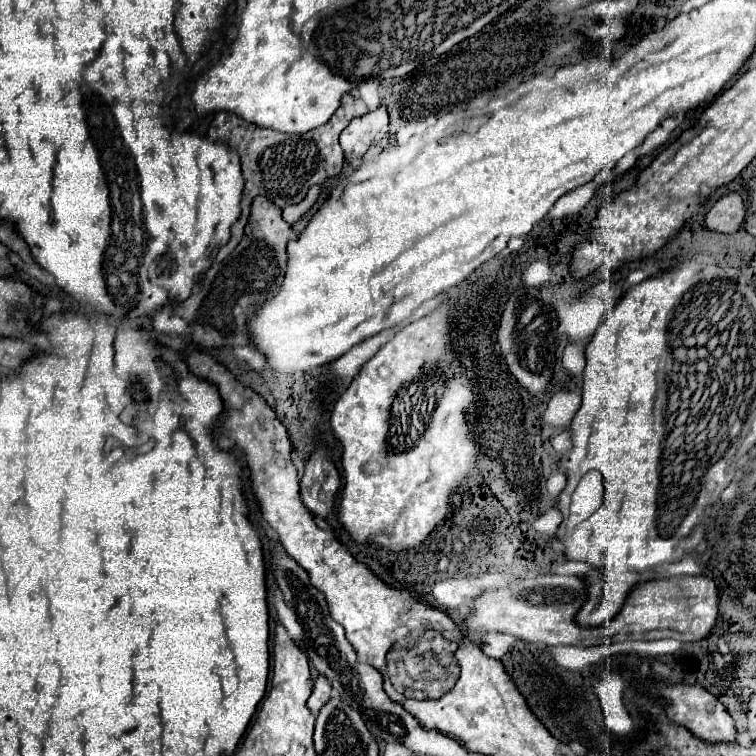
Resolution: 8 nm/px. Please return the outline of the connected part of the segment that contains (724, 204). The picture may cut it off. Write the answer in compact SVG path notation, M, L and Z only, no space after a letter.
M728 193L720 201L712 205L712 209L706 215L706 225L712 231L720 233L734 233L738 231L740 223L744 221L744 201L738 193Z

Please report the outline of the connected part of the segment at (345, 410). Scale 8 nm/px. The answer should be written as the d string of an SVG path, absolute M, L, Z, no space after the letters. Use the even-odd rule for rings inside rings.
M442 303L438 309L434 309L420 321L402 329L368 363L364 363L362 371L354 377L348 391L336 401L330 423L332 423L336 437L342 441L342 447L344 447L342 465L344 465L344 475L346 475L346 485L344 485L344 491L340 497L340 513L338 515L340 515L340 523L350 531L350 535L356 543L380 543L382 547L386 547L390 551L400 551L406 547L420 545L428 537L428 533L434 529L434 525L440 519L444 519L446 509L448 509L448 497L454 491L454 487L460 481L464 481L468 477L468 473L476 467L476 445L474 445L470 427L466 425L466 411L472 403L472 385L466 381L464 367L458 363L458 357L454 357L456 353L450 351L452 341L450 341L448 331L450 331L450 307L446 303Z

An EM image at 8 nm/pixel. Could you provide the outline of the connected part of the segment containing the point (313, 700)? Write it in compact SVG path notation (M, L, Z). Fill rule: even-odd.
M318 675L316 681L314 681L312 695L310 695L310 699L308 699L308 707L310 707L314 713L320 711L320 709L328 703L328 699L330 699L330 691L332 691L330 681L326 681L326 677Z

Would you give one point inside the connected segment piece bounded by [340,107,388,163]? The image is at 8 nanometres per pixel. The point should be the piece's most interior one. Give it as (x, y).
(356, 139)

